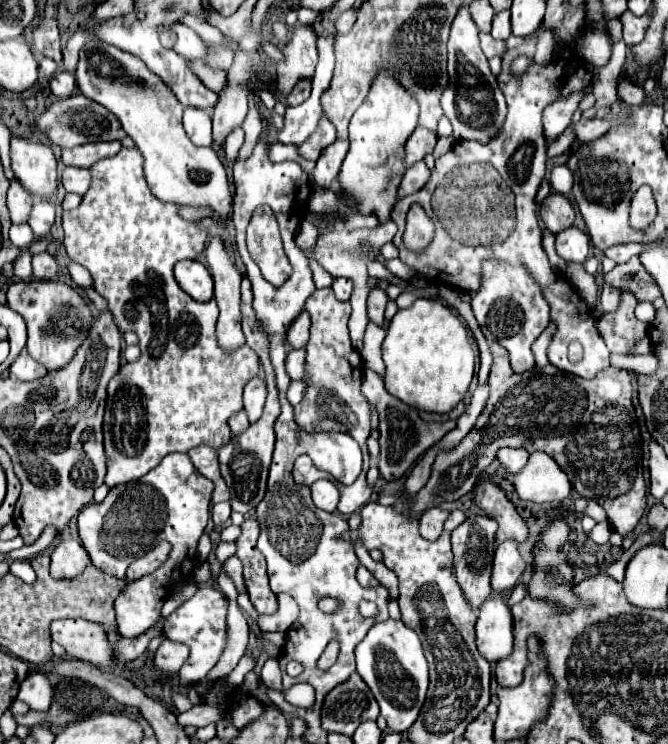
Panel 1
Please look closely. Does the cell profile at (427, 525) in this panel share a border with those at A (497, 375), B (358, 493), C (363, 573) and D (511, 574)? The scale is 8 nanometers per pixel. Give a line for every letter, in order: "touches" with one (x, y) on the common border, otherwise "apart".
A: touches (430, 507)
B: apart
C: apart
D: apart

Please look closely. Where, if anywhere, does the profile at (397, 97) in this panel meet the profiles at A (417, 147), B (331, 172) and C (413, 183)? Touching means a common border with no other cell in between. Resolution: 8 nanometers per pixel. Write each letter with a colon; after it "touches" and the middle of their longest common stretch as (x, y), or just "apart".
A: touches (404, 145)
B: touches (344, 157)
C: touches (399, 184)

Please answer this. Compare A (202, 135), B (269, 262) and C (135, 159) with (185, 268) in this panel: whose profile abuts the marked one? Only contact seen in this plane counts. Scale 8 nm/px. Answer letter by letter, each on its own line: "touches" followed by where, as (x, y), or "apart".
A: apart
B: apart
C: touches (182, 288)

